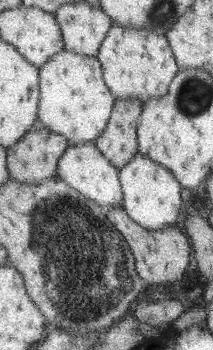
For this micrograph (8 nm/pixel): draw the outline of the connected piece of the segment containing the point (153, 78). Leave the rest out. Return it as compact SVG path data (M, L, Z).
M114 23L103 43L98 59L102 61L105 81L116 99L139 98L143 103L166 96L180 67L166 35L150 29L129 29Z

